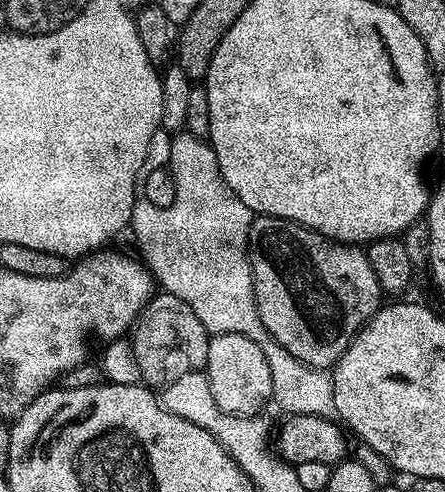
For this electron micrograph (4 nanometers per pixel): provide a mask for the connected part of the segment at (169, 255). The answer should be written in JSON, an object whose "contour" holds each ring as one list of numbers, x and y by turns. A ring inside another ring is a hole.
{"contour":[[177,132,170,138,173,139,169,142,169,163,167,163,167,169,175,180,175,204,171,204,171,208,167,208,166,210,155,208,155,204,144,200,137,200,134,204,131,231,133,230,133,238,137,241,137,246,141,249,142,256,145,257,143,259,144,265,151,271,154,279,159,283,160,289,164,293,174,294,180,300,186,301,191,306,192,311,195,312,195,315,199,316,199,319,202,320,210,335,238,333,240,336,247,337,248,340,253,340,263,350,267,364,270,365,271,380,273,381,272,401,275,404,277,402,279,409,286,410,284,412,286,415,292,416,298,414,299,416,319,416,320,418,336,419,337,409,335,408,335,388,333,387,332,373,295,360,295,356,291,356,291,352,287,352,287,348,280,346,271,336,271,332,267,332,267,328,263,328,263,320,259,320,259,312,257,311,255,296,253,294,253,273,249,267,249,229,255,217,253,211,247,208,247,204,243,204,243,200,239,200,239,196,235,196,235,192,231,192,231,188,223,180,223,176,219,172,219,160,215,160,215,152,204,137,188,132]]}

